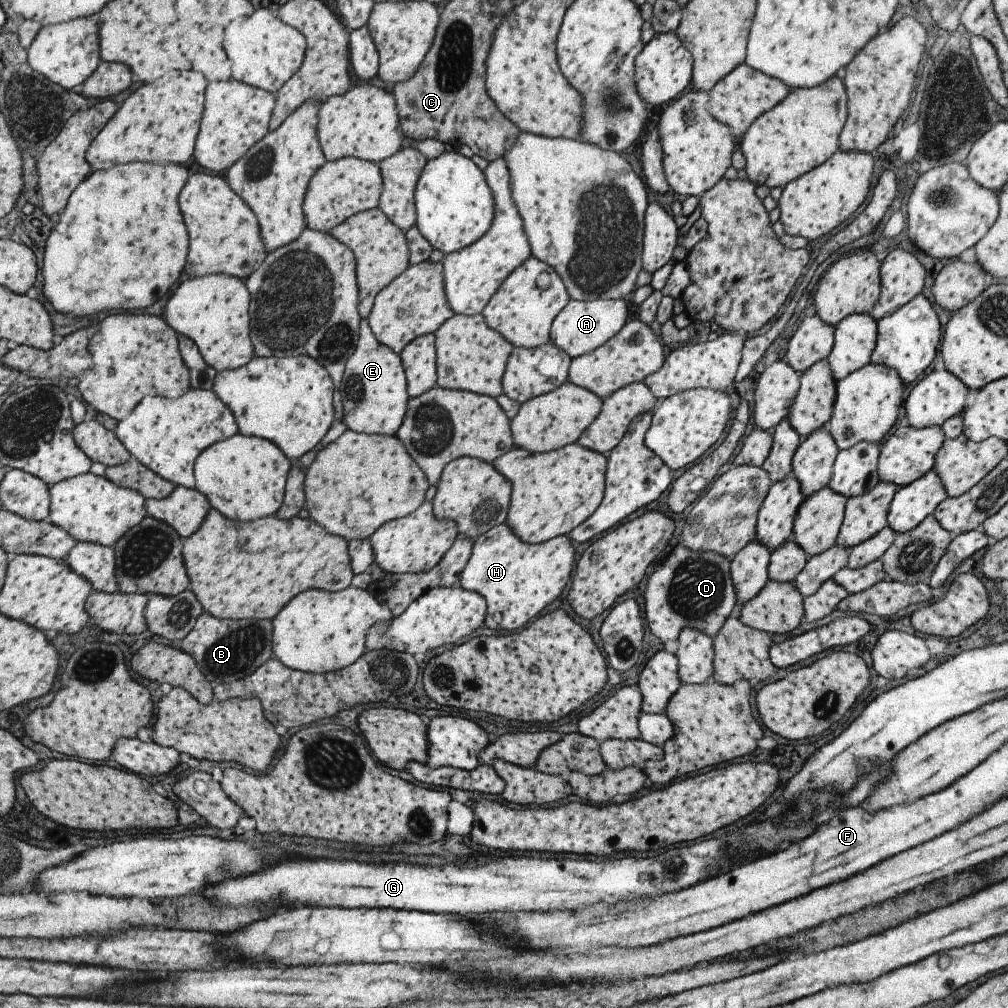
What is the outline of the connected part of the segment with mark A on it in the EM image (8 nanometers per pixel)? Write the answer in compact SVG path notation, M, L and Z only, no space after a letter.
M596 299L570 302L562 308L551 326L551 340L571 358L578 358L606 344L627 322L628 306L624 299Z

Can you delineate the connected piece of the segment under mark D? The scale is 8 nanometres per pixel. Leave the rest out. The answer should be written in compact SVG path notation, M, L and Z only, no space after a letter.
M678 546L670 552L666 560L655 567L654 572L648 578L648 586L644 592L646 596L644 614L646 614L645 622L648 628L660 642L676 640L680 631L686 627L702 631L712 638L716 636L738 603L731 579L730 563L730 558L712 551L693 551L686 546Z

